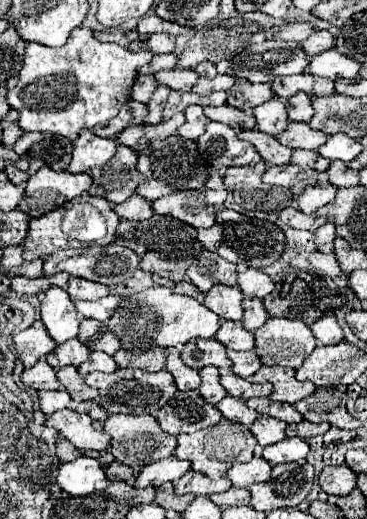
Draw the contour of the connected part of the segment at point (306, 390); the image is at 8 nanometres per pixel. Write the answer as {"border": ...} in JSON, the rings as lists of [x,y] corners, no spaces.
{"border":[[[262,365],[260,371],[256,375],[252,375],[254,383],[264,383],[264,381],[270,381],[274,385],[274,391],[270,393],[270,397],[274,401],[282,401],[282,403],[290,403],[290,405],[296,405],[300,399],[312,395],[316,391],[316,387],[312,383],[302,383],[296,379],[296,371],[290,369],[290,367],[268,367],[268,365]]]}

